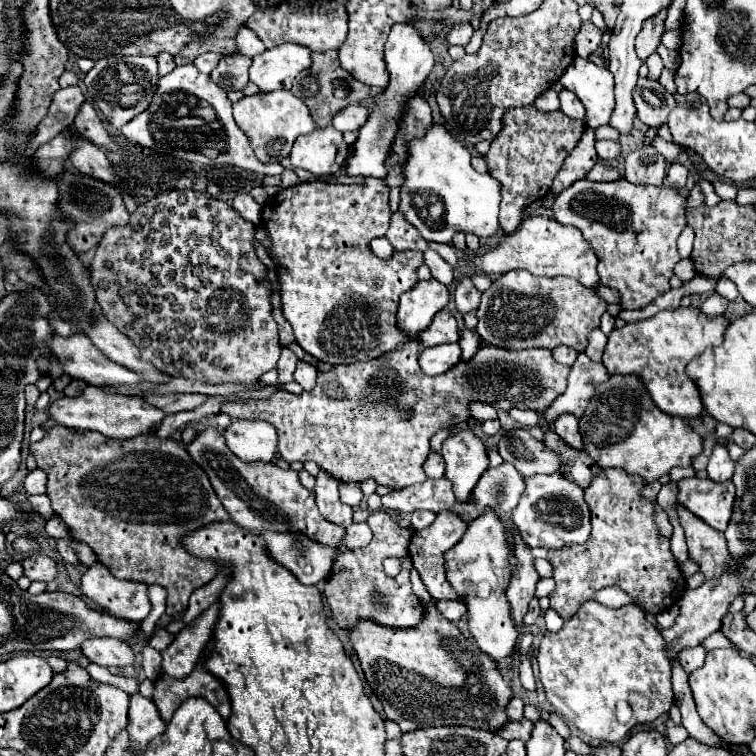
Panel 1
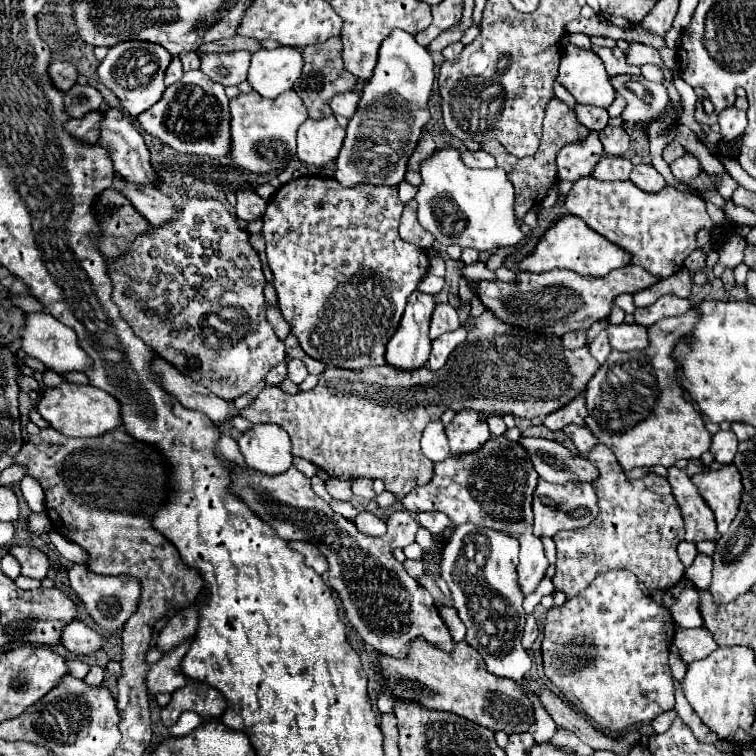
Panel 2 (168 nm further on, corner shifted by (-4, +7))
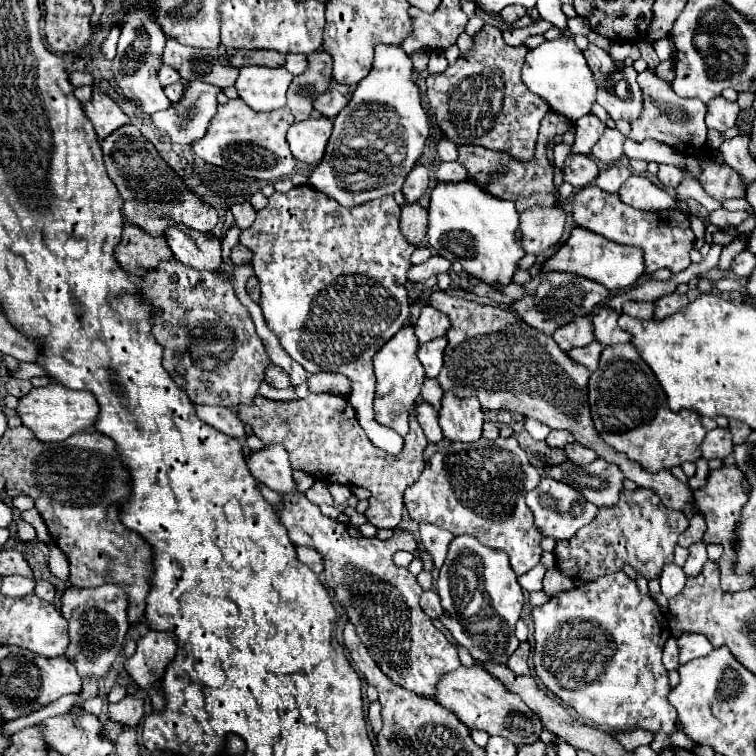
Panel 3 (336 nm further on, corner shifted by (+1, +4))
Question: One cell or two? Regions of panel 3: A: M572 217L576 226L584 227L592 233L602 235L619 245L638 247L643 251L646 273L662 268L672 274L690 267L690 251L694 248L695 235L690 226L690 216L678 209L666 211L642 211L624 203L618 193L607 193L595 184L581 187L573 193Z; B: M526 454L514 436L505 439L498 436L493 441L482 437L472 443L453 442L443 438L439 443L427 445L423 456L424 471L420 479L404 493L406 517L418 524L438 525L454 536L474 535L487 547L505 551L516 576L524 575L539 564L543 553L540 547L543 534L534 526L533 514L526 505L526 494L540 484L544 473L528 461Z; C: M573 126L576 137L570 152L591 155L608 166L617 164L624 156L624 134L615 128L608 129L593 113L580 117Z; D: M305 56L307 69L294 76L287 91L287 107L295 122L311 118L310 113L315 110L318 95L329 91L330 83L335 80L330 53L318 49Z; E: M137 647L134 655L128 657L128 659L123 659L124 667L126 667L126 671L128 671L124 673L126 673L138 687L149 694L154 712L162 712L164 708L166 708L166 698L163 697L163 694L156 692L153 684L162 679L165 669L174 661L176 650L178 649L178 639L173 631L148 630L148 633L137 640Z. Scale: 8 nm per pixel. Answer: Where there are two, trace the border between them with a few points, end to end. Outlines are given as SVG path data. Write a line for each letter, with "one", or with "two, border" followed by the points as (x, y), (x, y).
A: one
B: one
C: two, border (607, 128), (591, 147), (591, 154)
D: one
E: one

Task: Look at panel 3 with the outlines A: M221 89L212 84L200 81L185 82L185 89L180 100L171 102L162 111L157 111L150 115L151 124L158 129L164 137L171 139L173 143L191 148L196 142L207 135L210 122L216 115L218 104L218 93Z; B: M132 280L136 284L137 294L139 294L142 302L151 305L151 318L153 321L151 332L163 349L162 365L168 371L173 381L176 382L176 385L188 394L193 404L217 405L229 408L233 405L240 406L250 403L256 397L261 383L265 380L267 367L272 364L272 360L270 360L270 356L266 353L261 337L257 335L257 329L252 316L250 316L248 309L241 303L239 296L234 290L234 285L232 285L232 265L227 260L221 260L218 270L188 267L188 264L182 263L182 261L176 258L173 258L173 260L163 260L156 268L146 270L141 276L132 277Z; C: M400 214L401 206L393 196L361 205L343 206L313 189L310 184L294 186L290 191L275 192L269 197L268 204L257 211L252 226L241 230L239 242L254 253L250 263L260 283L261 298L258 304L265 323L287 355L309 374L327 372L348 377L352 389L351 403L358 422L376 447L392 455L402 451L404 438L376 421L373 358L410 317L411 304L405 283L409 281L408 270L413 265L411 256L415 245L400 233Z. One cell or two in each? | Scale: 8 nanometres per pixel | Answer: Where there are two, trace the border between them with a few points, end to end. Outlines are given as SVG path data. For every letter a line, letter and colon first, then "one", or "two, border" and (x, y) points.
A: one
B: one
C: one

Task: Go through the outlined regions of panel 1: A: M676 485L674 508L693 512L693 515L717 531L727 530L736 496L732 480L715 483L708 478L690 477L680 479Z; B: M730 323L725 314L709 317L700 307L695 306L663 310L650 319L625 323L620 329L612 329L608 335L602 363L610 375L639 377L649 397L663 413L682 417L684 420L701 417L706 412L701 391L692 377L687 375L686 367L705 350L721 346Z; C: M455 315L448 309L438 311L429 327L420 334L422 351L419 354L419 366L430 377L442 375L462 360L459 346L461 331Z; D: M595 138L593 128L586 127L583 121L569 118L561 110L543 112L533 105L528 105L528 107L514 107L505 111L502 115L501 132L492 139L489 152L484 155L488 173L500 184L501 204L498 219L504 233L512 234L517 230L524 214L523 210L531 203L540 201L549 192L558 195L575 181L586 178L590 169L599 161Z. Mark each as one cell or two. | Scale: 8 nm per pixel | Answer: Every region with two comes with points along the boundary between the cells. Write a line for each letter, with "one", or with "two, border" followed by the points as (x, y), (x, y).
A: one
B: one
C: two, border (457, 342), (446, 342), (440, 345), (423, 347)
D: two, border (586, 127), (576, 145), (568, 153), (560, 169), (554, 175), (550, 191)

